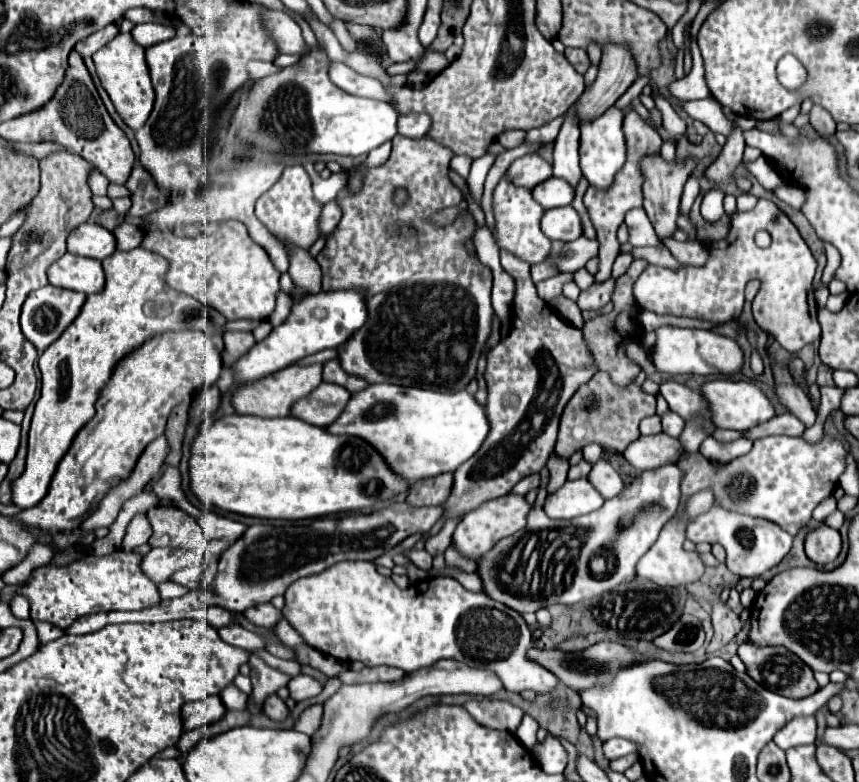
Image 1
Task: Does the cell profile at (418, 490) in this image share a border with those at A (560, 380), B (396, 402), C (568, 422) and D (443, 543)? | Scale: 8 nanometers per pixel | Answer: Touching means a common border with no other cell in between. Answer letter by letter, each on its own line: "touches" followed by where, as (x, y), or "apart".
A: touches (451, 489)
B: touches (432, 476)
C: apart
D: apart

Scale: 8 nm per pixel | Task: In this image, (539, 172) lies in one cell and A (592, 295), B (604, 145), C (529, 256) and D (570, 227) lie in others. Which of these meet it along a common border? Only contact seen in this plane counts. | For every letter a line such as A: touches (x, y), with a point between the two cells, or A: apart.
A: apart
B: apart
C: touches (516, 185)
D: apart

